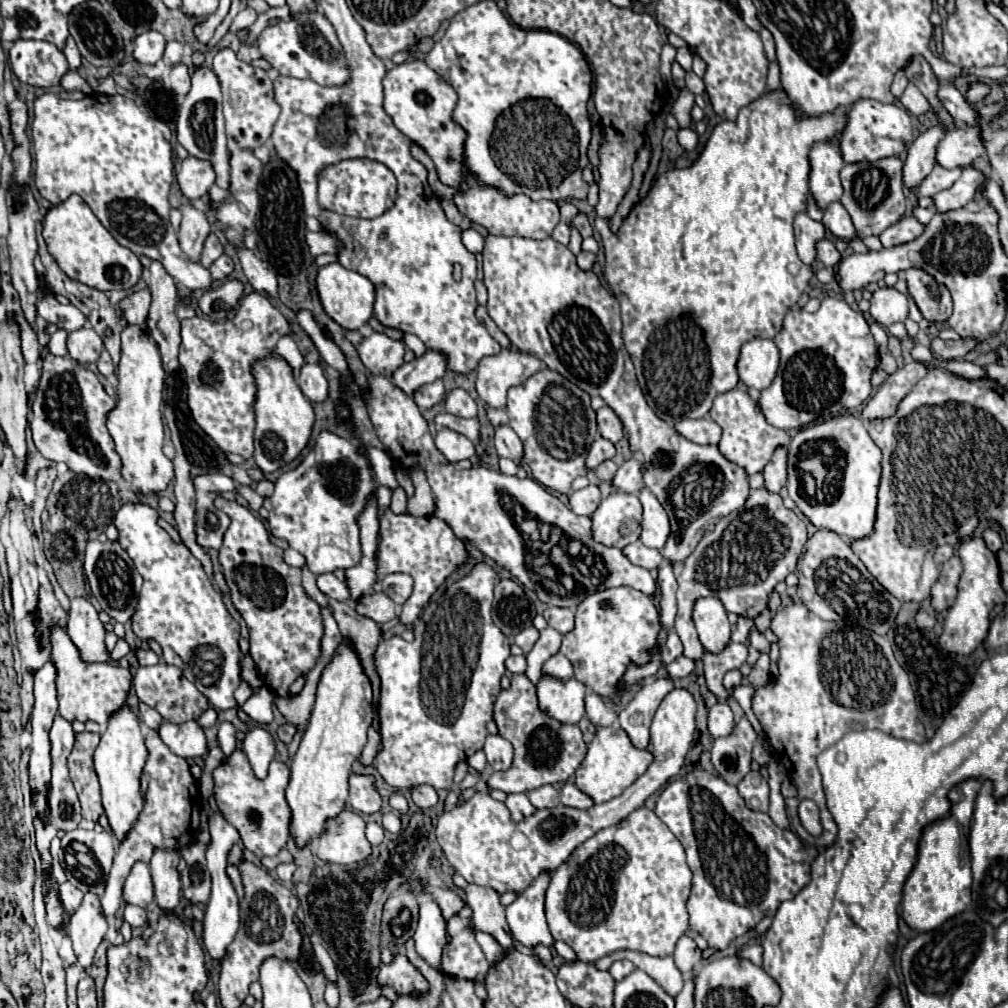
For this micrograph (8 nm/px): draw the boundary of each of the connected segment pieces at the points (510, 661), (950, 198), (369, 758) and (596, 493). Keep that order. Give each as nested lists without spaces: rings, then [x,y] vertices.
[[[510,655],[510,657],[506,659],[506,669],[508,669],[510,673],[524,673],[524,669],[526,669],[526,659],[524,659],[524,655],[520,655],[520,657]]]
[[[964,167],[962,169],[962,177],[950,187],[944,189],[942,193],[934,195],[934,205],[936,211],[944,213],[950,209],[958,209],[964,207],[970,199],[974,199],[974,193],[986,183],[986,175],[974,167]]]
[[[371,726],[367,731],[366,747],[364,747],[364,751],[362,751],[360,757],[362,757],[362,761],[364,761],[366,765],[370,765],[380,751],[382,751],[382,737],[380,737],[380,733]]]
[[[588,485],[580,491],[574,491],[570,497],[570,509],[576,515],[592,515],[600,505],[600,489],[596,485]]]

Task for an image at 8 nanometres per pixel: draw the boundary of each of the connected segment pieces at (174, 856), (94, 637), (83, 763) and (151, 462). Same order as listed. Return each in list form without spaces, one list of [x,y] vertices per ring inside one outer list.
[[[160,851],[154,853],[150,861],[152,881],[154,881],[154,901],[164,913],[172,913],[180,903],[180,879],[176,865],[180,861],[178,851]]]
[[[72,599],[66,631],[86,661],[110,661],[104,645],[104,625],[88,599]]]
[[[90,731],[76,733],[76,743],[68,757],[70,777],[82,803],[82,817],[90,821],[96,821],[104,813],[100,797],[96,797],[98,781],[96,781],[96,773],[92,765],[92,755],[98,743],[100,743],[100,733],[90,733]]]
[[[128,325],[122,331],[122,359],[118,365],[118,397],[120,401],[110,411],[108,431],[122,457],[122,475],[140,493],[162,491],[174,477],[172,461],[162,453],[164,425],[162,425],[162,391],[164,369],[158,347],[154,345],[146,325]]]

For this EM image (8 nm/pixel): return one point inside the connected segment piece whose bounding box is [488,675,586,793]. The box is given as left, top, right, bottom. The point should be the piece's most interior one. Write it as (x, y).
(545, 751)

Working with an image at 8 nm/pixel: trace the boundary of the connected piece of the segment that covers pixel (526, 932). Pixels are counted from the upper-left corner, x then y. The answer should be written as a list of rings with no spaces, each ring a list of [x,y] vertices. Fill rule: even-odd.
[[[542,873],[526,893],[522,893],[512,905],[506,907],[506,921],[514,939],[518,939],[526,947],[534,947],[538,943],[552,945],[552,937],[544,917],[544,893],[550,881],[550,873]]]

